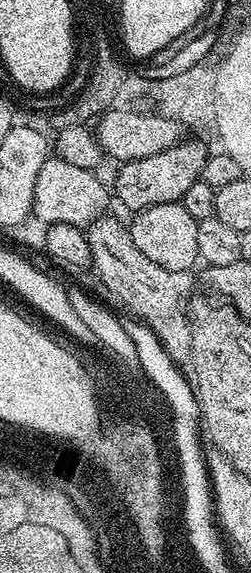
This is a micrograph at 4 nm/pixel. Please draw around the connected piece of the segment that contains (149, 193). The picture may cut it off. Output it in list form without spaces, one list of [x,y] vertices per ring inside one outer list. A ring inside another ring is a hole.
[[[182,142],[165,148],[151,158],[125,162],[116,169],[115,198],[130,210],[150,208],[156,204],[176,204],[196,180],[201,178],[207,152],[197,144]]]

